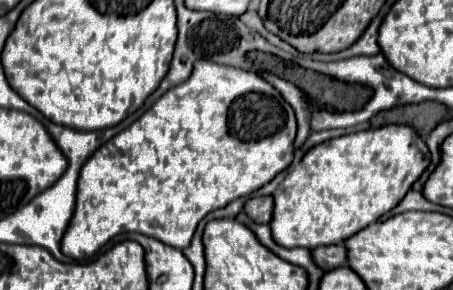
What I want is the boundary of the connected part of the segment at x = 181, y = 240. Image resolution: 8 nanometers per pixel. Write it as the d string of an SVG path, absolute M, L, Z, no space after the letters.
M200 59L194 63L192 75L184 83L168 89L128 129L96 149L84 163L76 187L74 215L62 237L60 249L72 259L82 260L94 255L108 239L118 235L120 227L184 249L190 245L196 225L204 215L226 207L238 197L250 195L292 163L294 137L294 111L266 79L254 71Z

